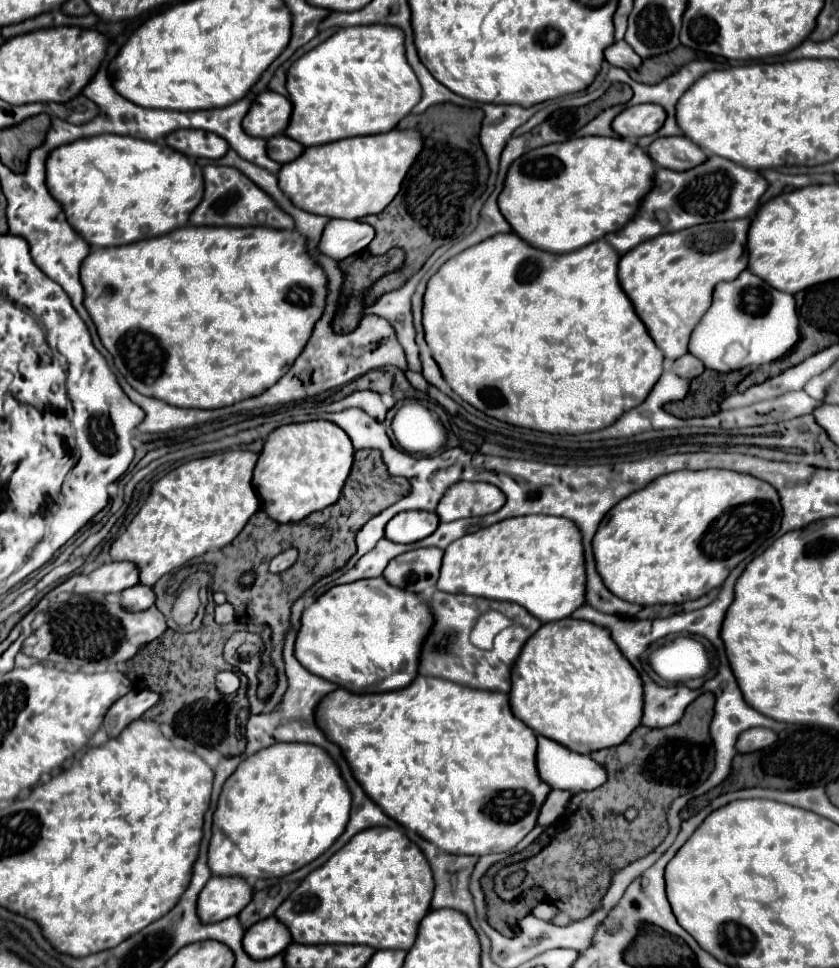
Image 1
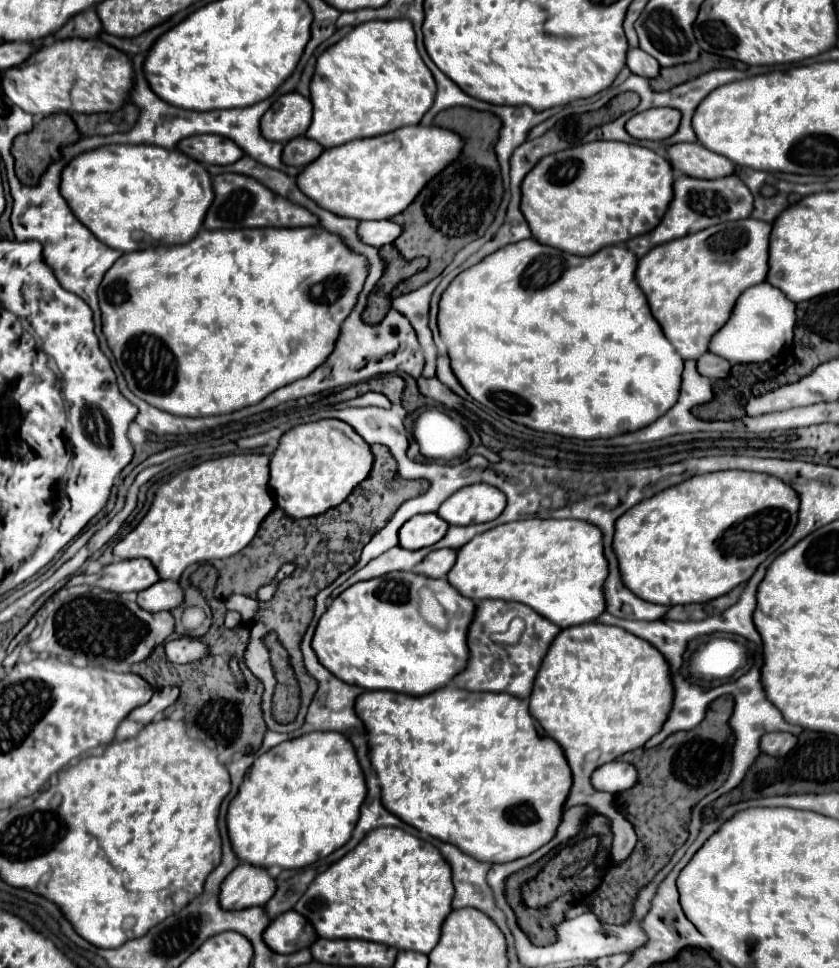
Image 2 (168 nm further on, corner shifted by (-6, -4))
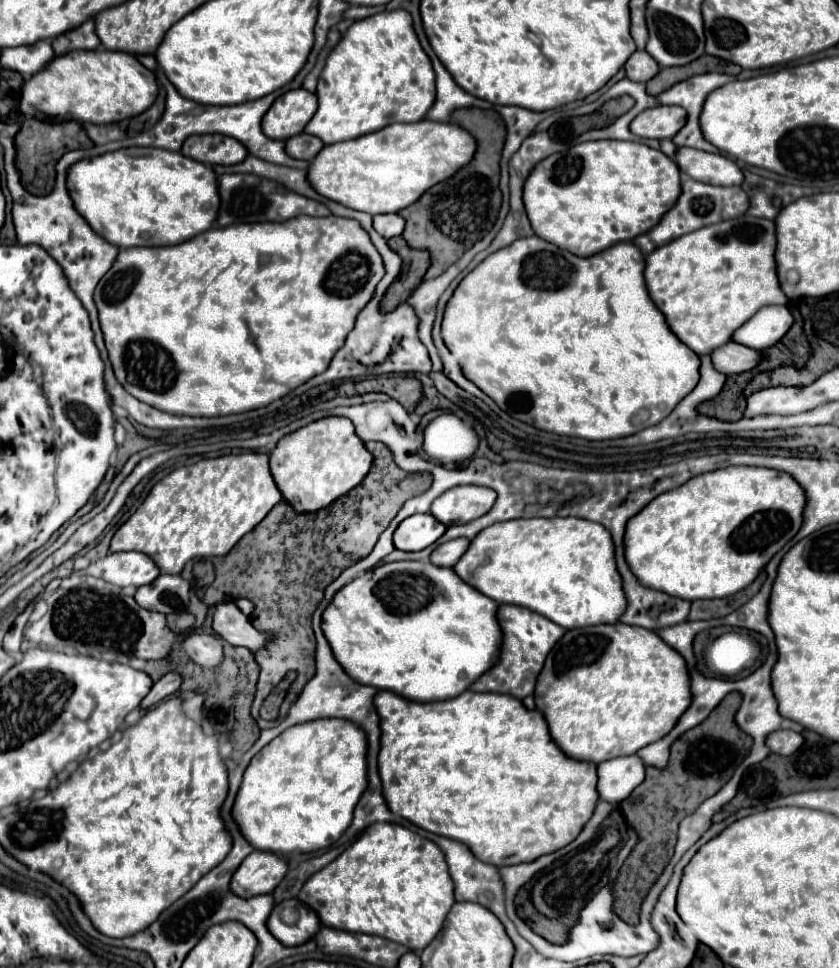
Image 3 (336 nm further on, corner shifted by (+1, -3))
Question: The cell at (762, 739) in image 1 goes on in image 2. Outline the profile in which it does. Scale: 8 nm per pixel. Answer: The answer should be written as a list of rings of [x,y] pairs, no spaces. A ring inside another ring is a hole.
[[[766,733],[760,739],[760,749],[762,749],[762,753],[774,755],[774,757],[784,757],[794,749],[796,743],[798,743],[798,737],[792,733]]]

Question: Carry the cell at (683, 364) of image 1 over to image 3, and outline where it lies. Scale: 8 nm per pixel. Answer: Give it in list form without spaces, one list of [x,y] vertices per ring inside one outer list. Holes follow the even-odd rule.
[[[727,342],[725,346],[719,346],[719,350],[711,352],[711,362],[715,364],[715,370],[723,374],[739,374],[745,370],[751,370],[759,364],[761,354],[757,350]]]

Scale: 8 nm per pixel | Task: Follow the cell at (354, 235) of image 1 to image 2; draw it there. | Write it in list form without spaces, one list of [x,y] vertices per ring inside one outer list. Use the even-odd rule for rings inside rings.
[[[386,219],[362,221],[358,227],[358,233],[364,243],[382,247],[386,243],[394,243],[402,235],[402,225],[398,225],[394,221],[386,221]]]

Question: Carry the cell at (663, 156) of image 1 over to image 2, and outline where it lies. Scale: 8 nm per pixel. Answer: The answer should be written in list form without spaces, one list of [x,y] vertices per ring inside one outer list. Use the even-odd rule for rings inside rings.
[[[678,143],[668,147],[668,159],[676,171],[698,179],[718,179],[736,171],[730,159],[712,153],[700,143]]]

